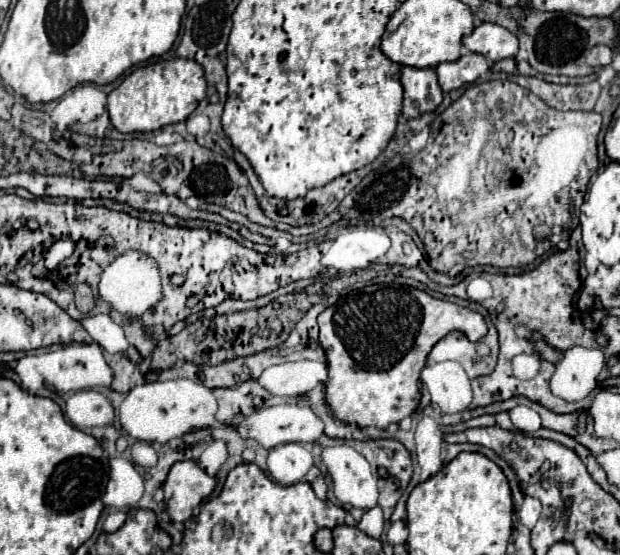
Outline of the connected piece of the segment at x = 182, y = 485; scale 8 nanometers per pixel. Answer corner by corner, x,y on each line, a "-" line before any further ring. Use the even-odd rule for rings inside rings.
194,459
174,463
164,481
164,505
172,521
190,519
192,511
210,497
214,487
216,479
198,467

